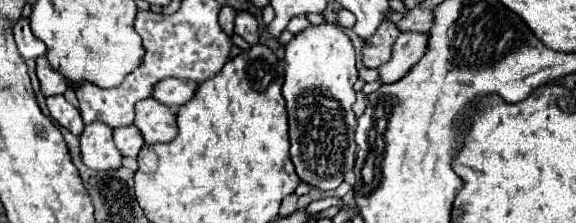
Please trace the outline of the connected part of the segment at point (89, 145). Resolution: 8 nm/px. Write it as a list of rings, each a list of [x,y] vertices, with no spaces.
[[[102,122],[84,126],[80,148],[84,164],[92,170],[116,170],[122,166],[122,154],[112,140],[112,128]]]

